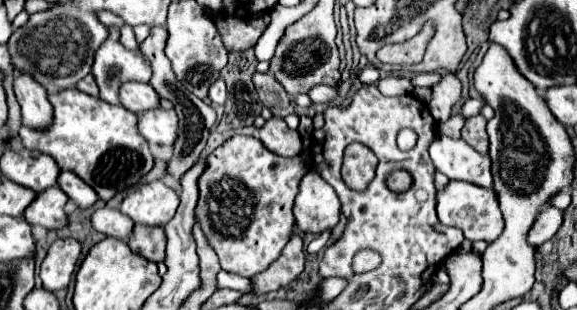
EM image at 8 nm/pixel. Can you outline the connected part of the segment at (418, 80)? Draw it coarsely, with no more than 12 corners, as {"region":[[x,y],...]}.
{"region":[[438,72],[417,74],[413,87],[433,87],[441,80]]}

